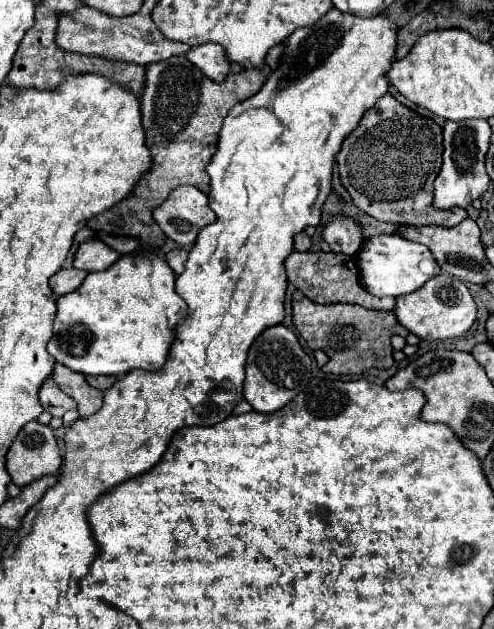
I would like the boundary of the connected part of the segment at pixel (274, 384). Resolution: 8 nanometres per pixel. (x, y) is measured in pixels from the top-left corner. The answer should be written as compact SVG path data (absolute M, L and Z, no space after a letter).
M283 324L271 326L255 338L247 354L245 366L245 382L243 382L243 396L253 406L255 412L271 414L283 408L287 402L299 394L311 378L311 358L301 348L295 332Z

